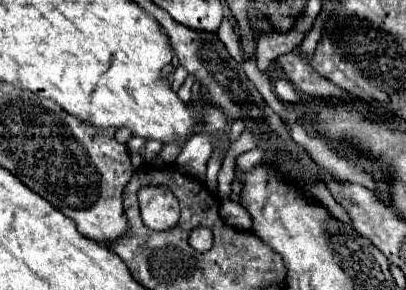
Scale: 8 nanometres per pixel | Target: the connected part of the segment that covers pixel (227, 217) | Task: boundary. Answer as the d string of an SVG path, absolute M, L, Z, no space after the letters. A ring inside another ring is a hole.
M223 201L221 203L221 217L227 225L231 225L235 229L243 229L243 231L253 229L253 221L251 221L249 211L235 201Z

